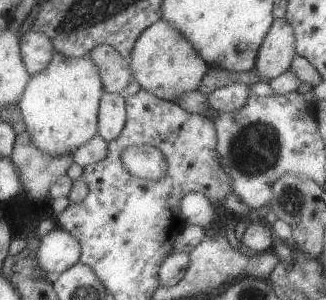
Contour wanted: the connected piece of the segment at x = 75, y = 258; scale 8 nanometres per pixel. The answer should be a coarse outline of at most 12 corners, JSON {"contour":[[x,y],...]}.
{"contour":[[55,227],[41,239],[39,265],[55,277],[79,262],[81,245]]}

